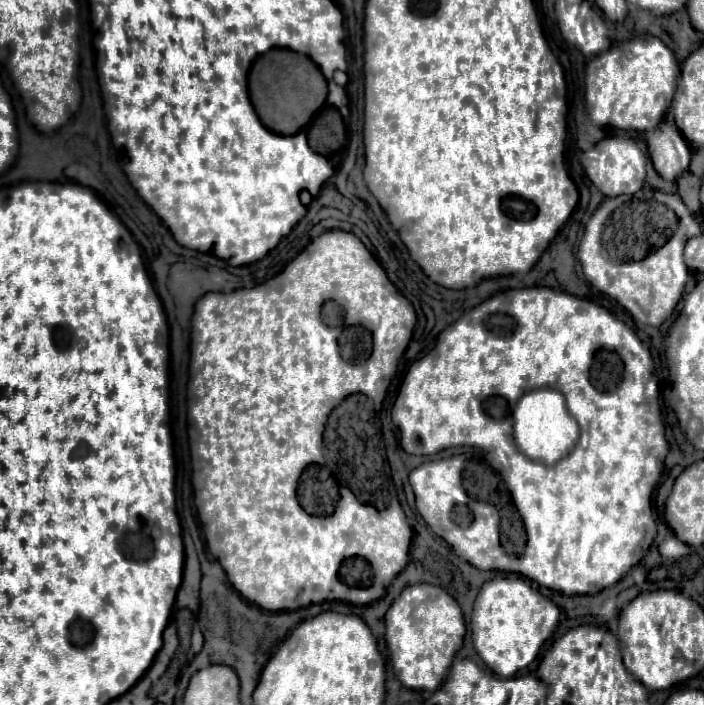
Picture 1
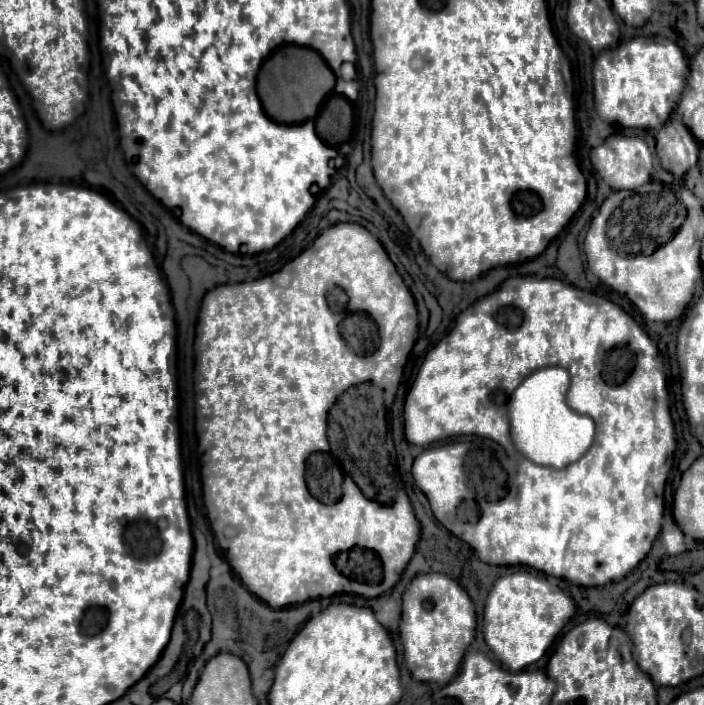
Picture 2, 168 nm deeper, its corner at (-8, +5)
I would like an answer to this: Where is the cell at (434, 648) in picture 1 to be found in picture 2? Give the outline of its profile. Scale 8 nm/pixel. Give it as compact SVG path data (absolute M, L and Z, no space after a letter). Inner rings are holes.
M426 573L416 575L410 585L406 587L402 595L402 619L400 619L400 641L404 647L404 661L418 681L434 681L440 685L446 685L458 671L460 661L464 657L466 647L474 639L476 619L474 619L474 607L468 597L468 593L450 577L442 573Z

